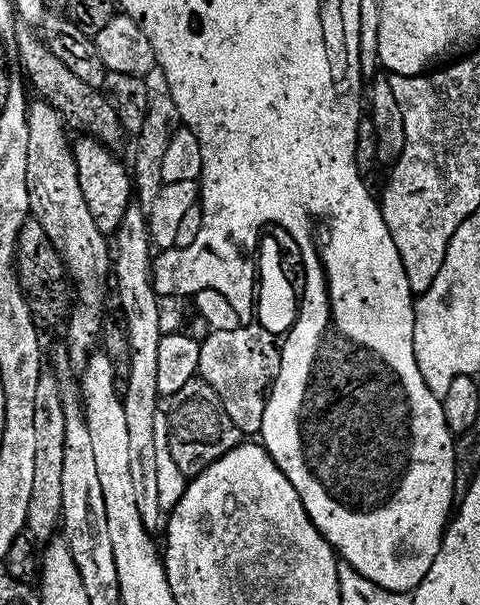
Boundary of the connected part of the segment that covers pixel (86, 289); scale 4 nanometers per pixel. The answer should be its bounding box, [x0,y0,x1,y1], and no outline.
[28,101,112,369]

